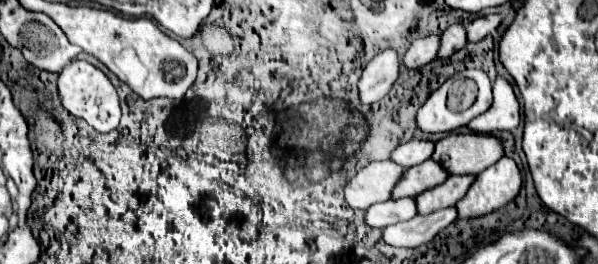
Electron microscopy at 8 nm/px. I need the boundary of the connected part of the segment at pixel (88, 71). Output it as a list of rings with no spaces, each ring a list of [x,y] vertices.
[[[72,60],[60,72],[58,92],[60,92],[64,108],[74,116],[84,118],[94,130],[110,132],[118,126],[118,122],[120,122],[120,104],[118,104],[116,88],[108,80],[108,76],[102,70],[98,70],[96,66],[92,66],[88,62],[82,62],[82,60]]]

